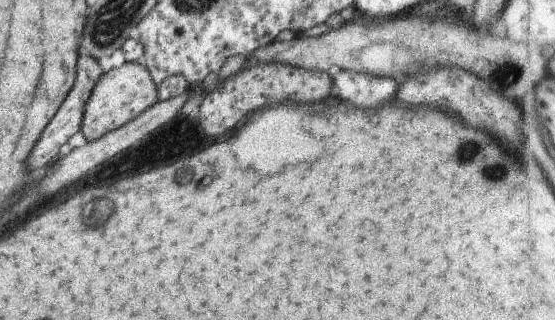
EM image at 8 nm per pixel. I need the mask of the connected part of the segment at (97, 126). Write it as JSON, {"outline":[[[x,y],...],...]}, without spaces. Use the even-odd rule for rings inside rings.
{"outline":[[[140,62],[123,63],[119,68],[116,67],[103,73],[103,76],[97,80],[97,84],[93,86],[83,109],[81,134],[86,142],[93,142],[106,132],[111,132],[123,126],[125,122],[133,120],[157,101],[157,87],[153,84],[149,71],[145,70]]]}

